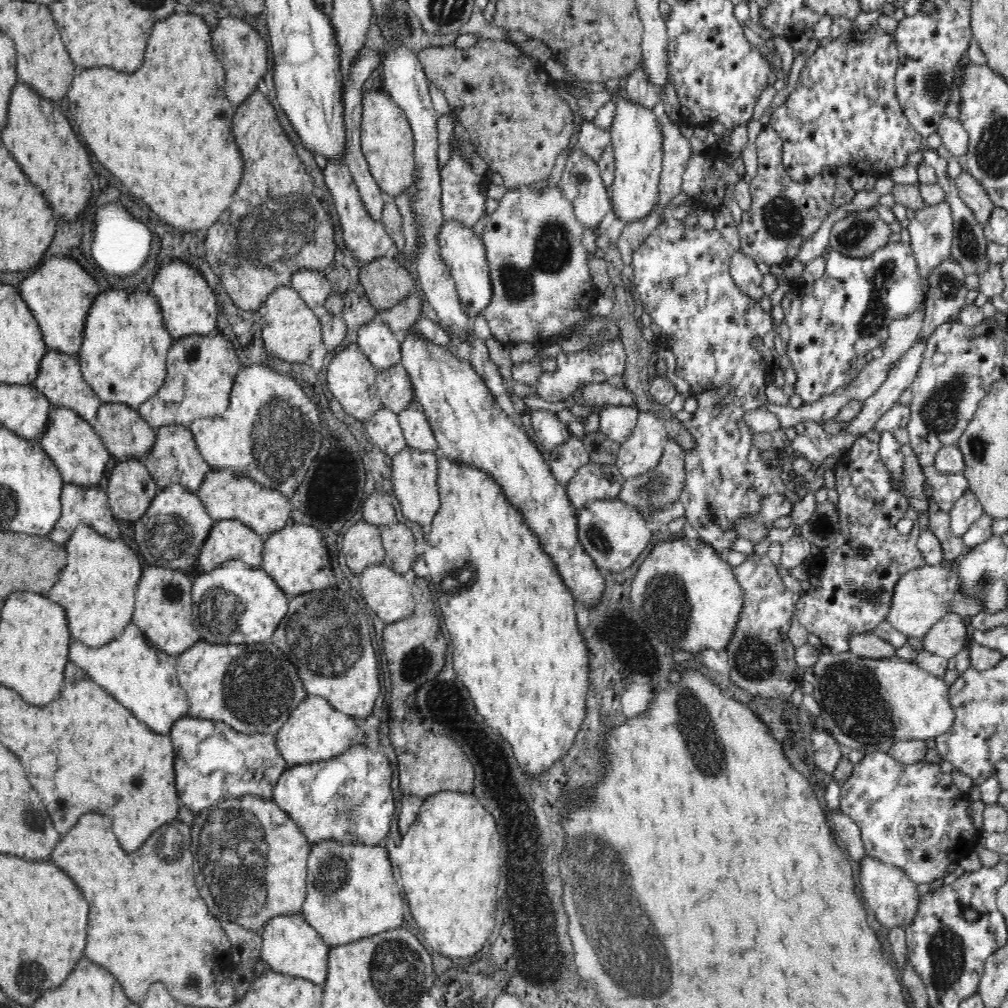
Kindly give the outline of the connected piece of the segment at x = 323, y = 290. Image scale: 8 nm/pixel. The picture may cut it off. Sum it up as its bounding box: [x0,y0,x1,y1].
[290,270,331,311]

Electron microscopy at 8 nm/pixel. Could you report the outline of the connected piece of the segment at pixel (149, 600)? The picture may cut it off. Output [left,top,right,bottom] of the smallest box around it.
[132,563,202,655]

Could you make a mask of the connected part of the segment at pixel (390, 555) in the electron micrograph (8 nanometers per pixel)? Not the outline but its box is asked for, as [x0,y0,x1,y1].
[379,522,414,577]

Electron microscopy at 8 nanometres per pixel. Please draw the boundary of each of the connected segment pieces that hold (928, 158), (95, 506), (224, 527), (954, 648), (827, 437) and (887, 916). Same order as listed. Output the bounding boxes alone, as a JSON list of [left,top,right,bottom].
[[921,144,992,276],[50,483,120,544],[195,519,265,572],[921,612,968,658],[792,421,845,467],[860,856,919,929]]

